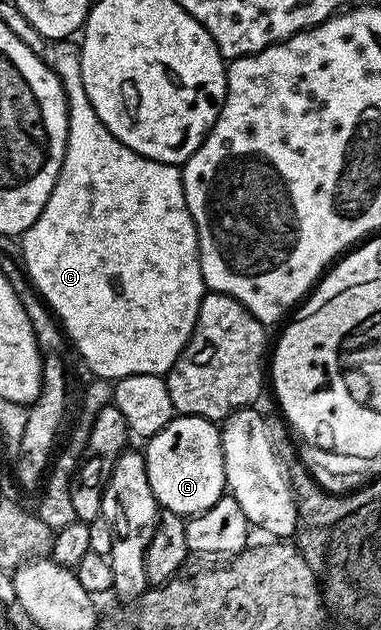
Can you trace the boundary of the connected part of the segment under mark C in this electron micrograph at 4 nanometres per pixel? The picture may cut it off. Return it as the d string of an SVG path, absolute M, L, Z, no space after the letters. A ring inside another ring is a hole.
M72 39L58 41L54 45L54 53L55 49L54 68L68 100L68 146L60 174L54 183L54 191L50 191L50 199L46 199L46 207L42 207L38 219L22 234L23 272L26 274L31 288L39 294L44 305L58 318L67 340L69 337L76 344L81 359L93 369L92 373L97 378L119 379L130 375L167 374L178 359L178 355L184 350L186 342L192 337L198 307L206 292L204 276L200 270L200 244L196 238L196 224L186 203L181 166L167 165L161 161L138 155L130 147L126 147L126 143L122 143L116 138L102 123L102 119L98 119L98 115L86 95L86 87L82 83L79 44Z

